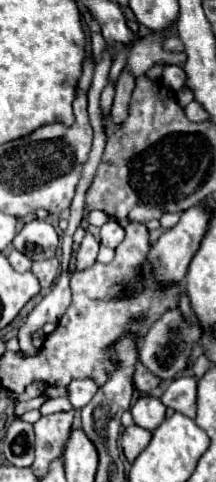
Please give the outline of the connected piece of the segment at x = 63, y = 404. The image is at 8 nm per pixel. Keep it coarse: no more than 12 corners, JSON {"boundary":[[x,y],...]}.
{"boundary":[[66,398],[46,400],[40,408],[42,415],[70,410]]}

